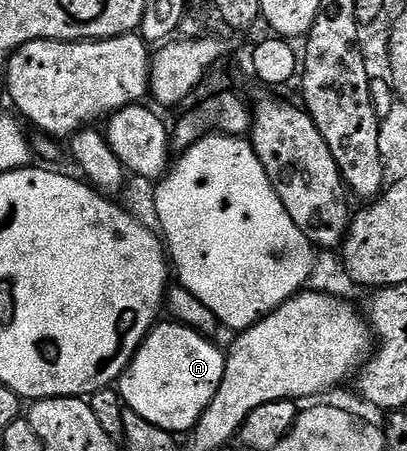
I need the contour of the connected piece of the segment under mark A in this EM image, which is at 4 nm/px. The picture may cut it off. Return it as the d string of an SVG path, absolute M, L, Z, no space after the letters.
M174 321L163 322L156 322L145 336L137 353L131 358L130 365L124 369L123 376L119 378L117 390L124 408L137 413L137 417L145 417L149 425L157 425L172 433L180 433L179 431L187 433L199 423L201 413L205 413L205 409L213 401L221 385L221 377L225 373L227 357L224 348L221 349L217 344L211 343L215 341L208 336Z

